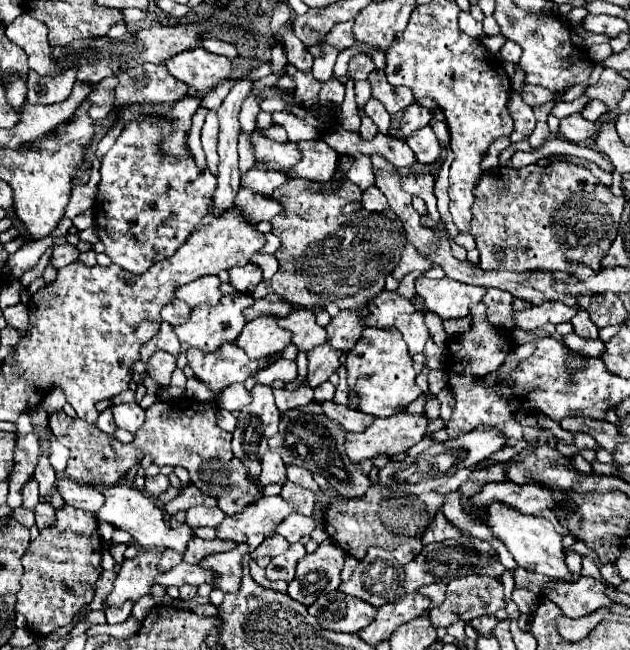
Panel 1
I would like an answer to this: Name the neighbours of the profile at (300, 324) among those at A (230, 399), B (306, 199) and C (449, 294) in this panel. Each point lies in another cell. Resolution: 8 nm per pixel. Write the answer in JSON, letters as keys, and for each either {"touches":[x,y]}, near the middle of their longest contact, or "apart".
{"A":"apart","B":{"touches":[304,307]},"C":"apart"}

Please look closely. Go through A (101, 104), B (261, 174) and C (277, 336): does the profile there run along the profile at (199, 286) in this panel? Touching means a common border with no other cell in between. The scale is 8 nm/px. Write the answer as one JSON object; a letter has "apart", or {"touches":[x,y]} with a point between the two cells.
{"A":"apart","B":"apart","C":"apart"}

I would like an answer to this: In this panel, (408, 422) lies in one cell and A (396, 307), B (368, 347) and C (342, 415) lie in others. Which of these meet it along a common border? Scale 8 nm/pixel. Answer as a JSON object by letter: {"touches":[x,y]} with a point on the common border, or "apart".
{"A":"apart","B":{"touches":[390,415]},"C":{"touches":[362,430]}}

